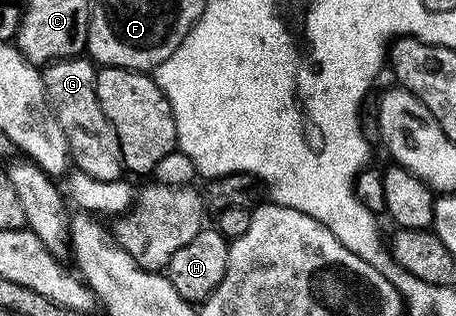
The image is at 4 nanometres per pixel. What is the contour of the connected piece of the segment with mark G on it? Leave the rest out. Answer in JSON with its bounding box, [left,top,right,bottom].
[41,58,124,180]

